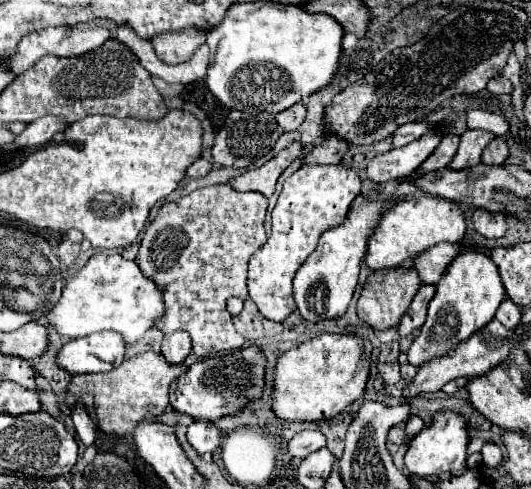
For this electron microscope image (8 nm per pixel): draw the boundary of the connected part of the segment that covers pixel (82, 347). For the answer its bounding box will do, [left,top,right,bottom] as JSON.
[58,330,126,374]

